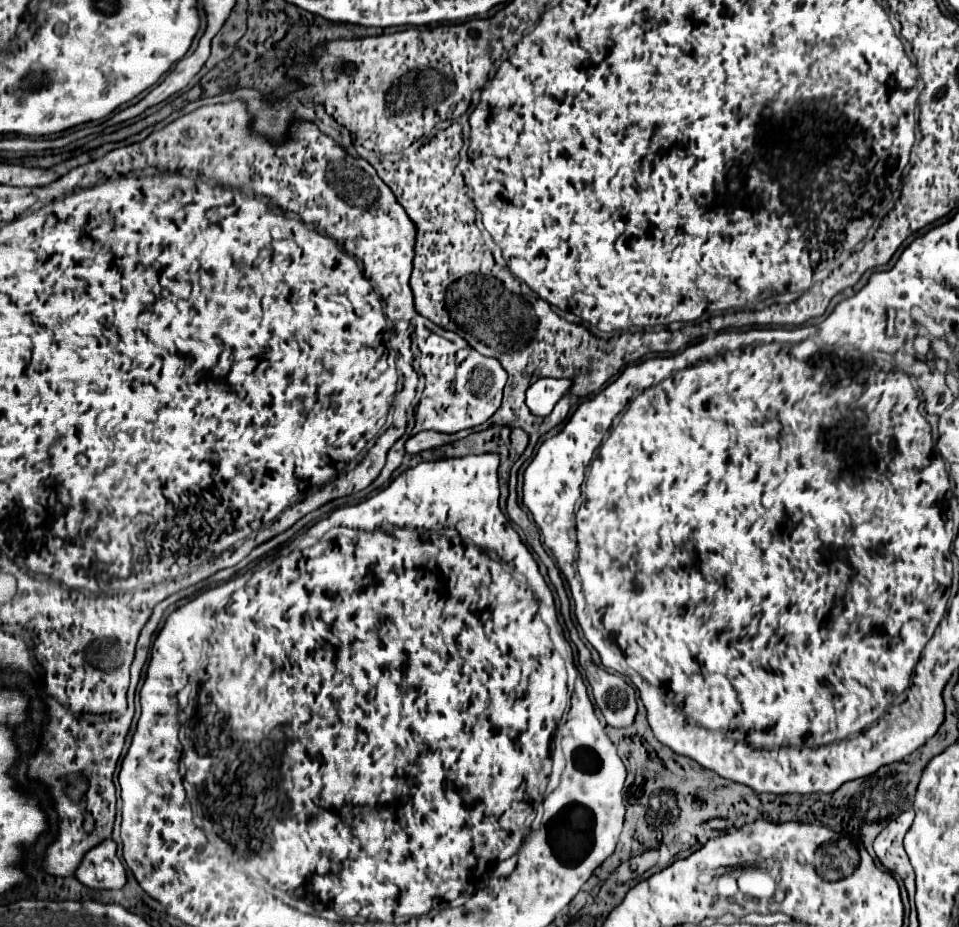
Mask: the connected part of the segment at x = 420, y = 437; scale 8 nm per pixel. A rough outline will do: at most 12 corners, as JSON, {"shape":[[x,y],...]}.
{"shape":[[422,431],[406,441],[406,453],[420,453],[466,437],[470,431],[446,435]]}

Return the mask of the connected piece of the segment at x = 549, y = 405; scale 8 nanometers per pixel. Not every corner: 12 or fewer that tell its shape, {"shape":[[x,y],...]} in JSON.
{"shape":[[538,379],[525,403],[536,417],[548,417],[570,389],[568,379]]}

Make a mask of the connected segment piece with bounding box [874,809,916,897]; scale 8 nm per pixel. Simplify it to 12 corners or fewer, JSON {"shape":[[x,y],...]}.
{"shape":[[914,809],[900,813],[878,833],[874,851],[888,871],[916,893],[914,869],[902,839]]}

